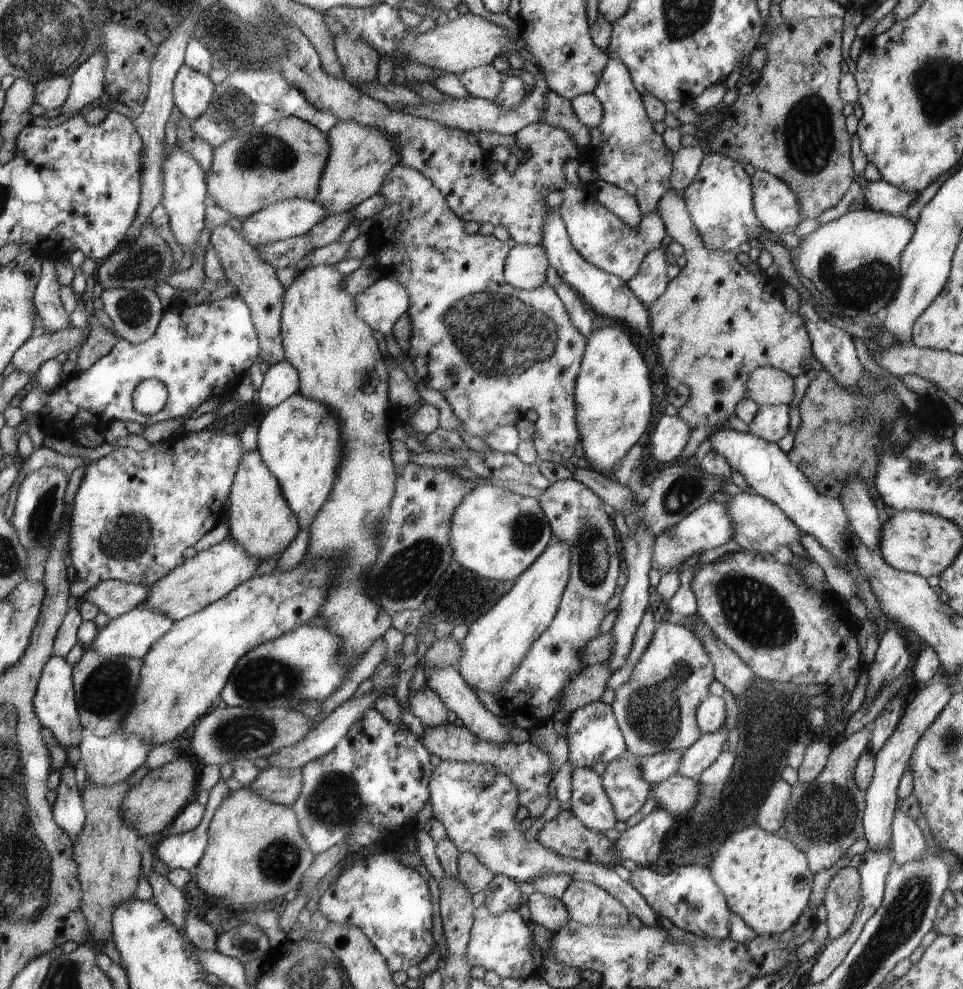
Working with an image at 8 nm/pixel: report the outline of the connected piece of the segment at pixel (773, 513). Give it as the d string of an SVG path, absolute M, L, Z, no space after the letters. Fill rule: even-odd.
M738 493L726 502L726 506L730 516L733 517L735 528L733 540L747 552L772 555L780 546L790 547L794 542L800 543L801 536L804 538L804 534L797 528L796 522L790 521L784 510L759 494Z

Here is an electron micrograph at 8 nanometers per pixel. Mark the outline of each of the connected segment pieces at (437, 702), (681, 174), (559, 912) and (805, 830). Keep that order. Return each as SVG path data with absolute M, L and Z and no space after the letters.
M426 685L424 690L409 692L409 710L424 726L436 728L448 724L448 708L436 692Z
M698 145L694 147L682 147L674 154L673 183L676 191L684 190L691 186L692 180L699 171L704 160L705 153Z
M534 892L524 899L524 912L529 922L543 926L551 933L560 930L570 920L569 911L560 899L548 898L539 892Z
M875 724L846 737L832 748L824 771L805 786L803 795L791 795L787 804L787 818L783 825L786 839L792 840L798 849L805 852L808 867L814 875L828 870L848 846L862 836L865 817L865 792L856 784L857 761L869 749Z

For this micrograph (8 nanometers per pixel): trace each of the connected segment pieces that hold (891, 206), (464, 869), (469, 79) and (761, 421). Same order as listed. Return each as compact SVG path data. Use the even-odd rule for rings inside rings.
M882 179L870 182L867 188L862 188L862 191L866 196L866 208L892 215L905 214L918 198L918 194L910 194Z
M461 852L457 860L458 880L464 884L464 888L471 895L482 892L488 882L494 878L494 872L488 870L474 854L469 852Z
M479 66L460 74L460 82L472 97L493 101L502 90L503 74L494 66Z
M762 405L754 420L748 424L748 432L758 438L776 443L790 430L788 405Z

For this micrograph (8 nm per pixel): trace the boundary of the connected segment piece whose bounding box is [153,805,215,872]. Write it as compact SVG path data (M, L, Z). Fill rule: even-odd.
M207 807L202 822L195 829L182 834L170 833L154 850L155 860L161 861L171 870L184 869L193 872L202 860L208 842L208 822L214 818L214 807Z

